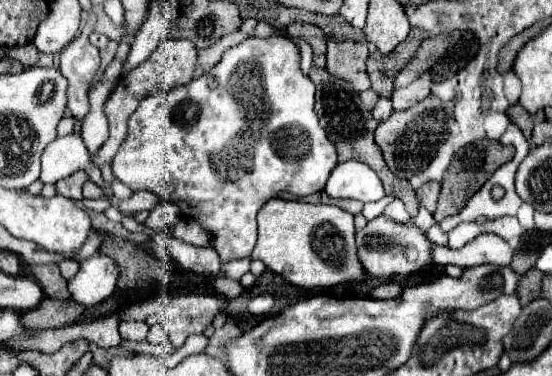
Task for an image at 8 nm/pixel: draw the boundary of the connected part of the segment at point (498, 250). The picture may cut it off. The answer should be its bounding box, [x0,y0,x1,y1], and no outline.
[432,234,514,268]

